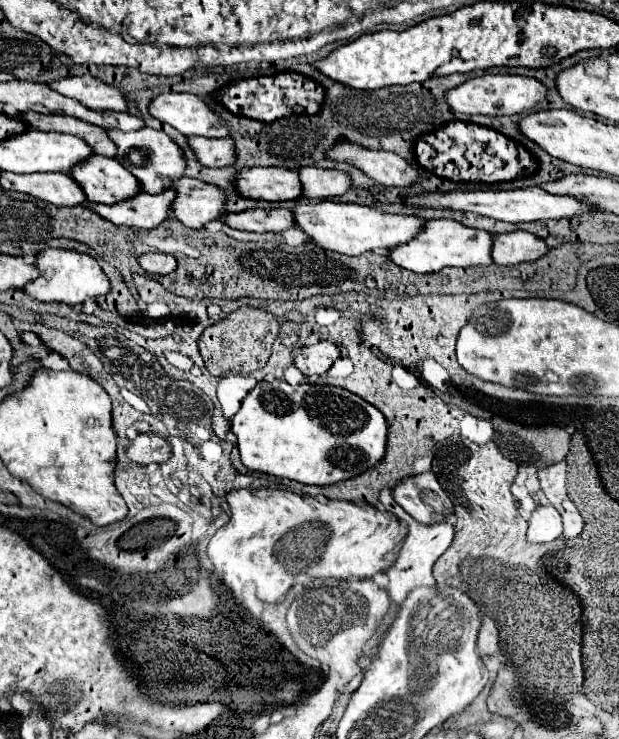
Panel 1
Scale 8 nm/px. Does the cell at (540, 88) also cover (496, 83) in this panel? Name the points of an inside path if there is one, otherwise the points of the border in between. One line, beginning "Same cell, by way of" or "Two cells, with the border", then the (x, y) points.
Same cell, by way of (502, 82)

